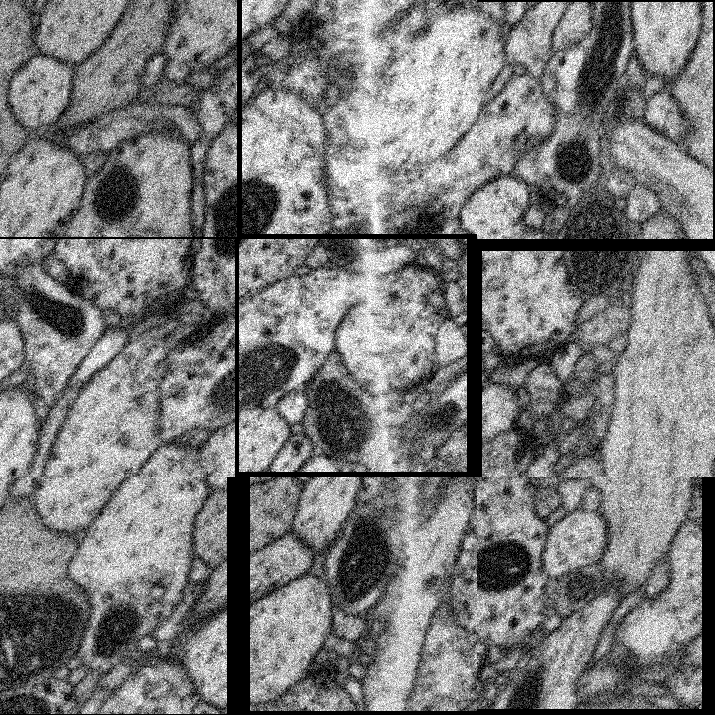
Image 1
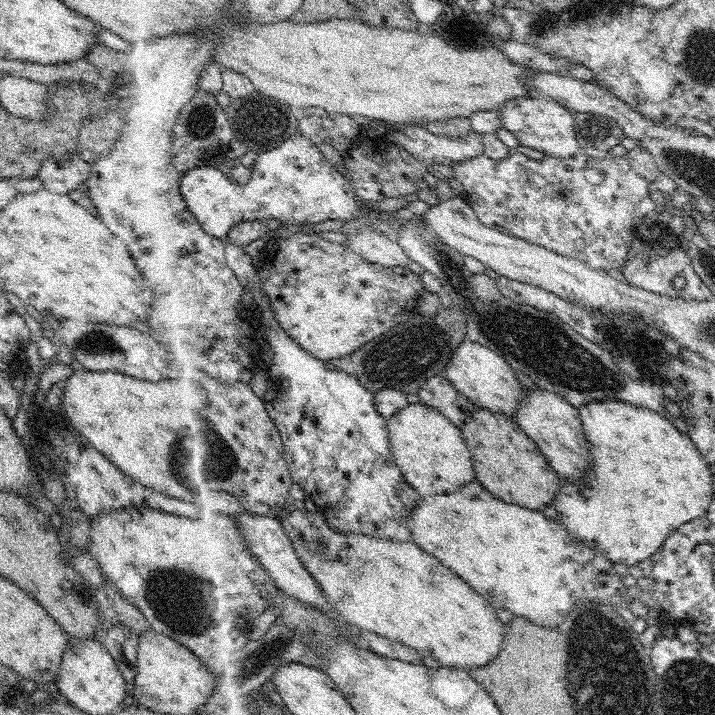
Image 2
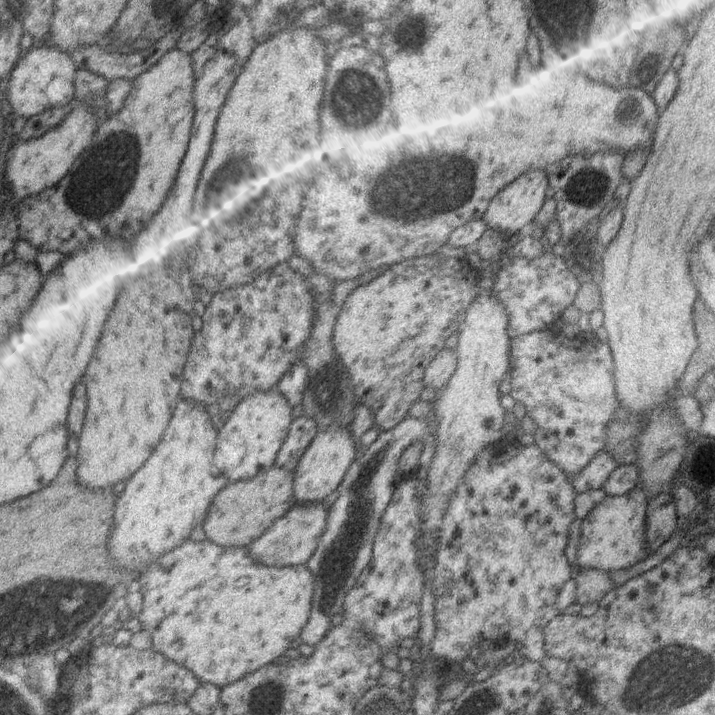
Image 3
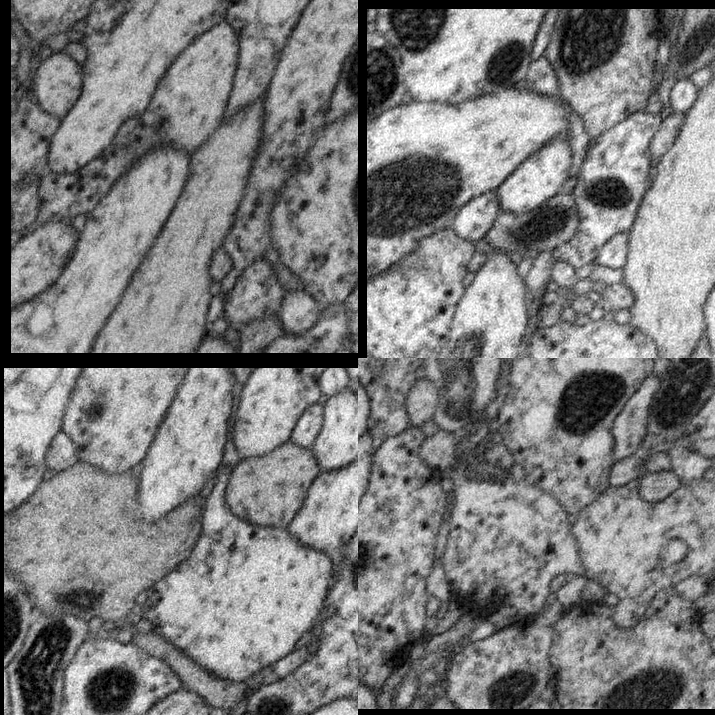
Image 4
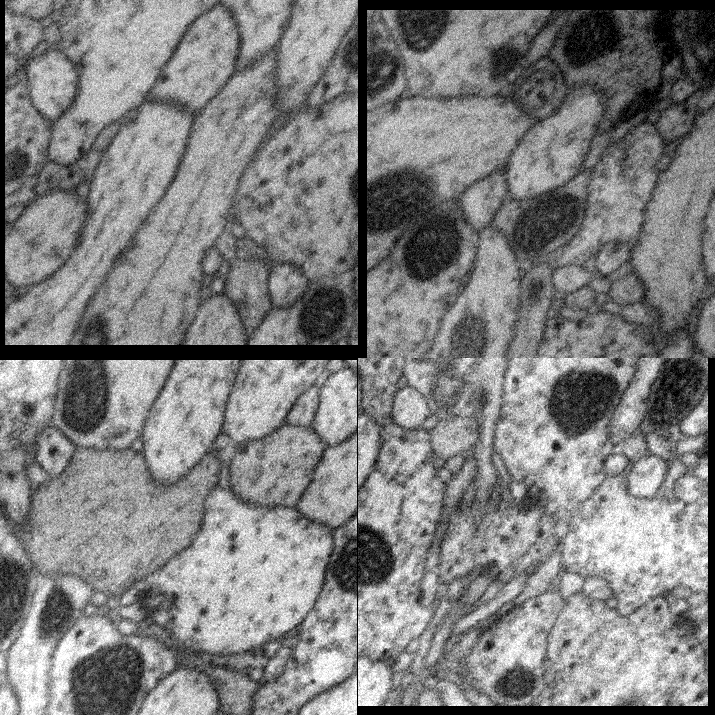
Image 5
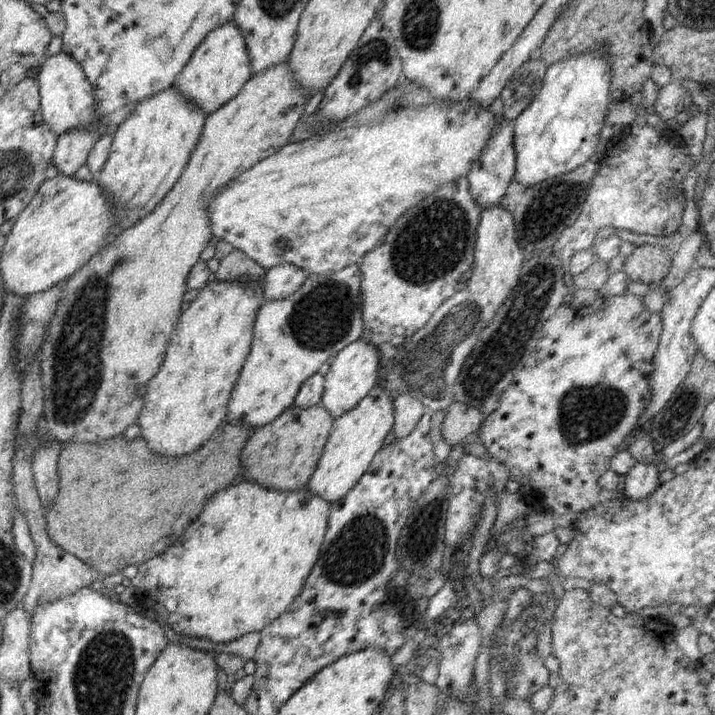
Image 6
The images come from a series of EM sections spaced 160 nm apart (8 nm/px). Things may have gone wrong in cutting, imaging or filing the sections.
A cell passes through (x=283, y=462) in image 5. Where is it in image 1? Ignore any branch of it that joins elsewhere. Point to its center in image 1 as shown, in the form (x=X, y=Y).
(x=257, y=515)

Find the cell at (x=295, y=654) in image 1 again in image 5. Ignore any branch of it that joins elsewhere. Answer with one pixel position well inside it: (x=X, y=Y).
(x=252, y=574)

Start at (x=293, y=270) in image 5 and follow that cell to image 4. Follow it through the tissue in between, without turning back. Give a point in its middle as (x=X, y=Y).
(x=300, y=313)

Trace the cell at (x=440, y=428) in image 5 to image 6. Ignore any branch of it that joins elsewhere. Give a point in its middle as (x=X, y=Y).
(x=462, y=420)

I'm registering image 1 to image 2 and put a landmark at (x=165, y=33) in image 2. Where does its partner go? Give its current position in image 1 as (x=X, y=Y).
(x=662, y=126)

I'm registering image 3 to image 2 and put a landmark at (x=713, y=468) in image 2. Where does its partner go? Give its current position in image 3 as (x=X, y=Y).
(x=251, y=694)

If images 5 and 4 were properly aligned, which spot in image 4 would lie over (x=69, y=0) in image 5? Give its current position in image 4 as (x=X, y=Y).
(x=75, y=8)

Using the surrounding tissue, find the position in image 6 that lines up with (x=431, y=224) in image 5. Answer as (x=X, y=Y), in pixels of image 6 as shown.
(x=431, y=226)

